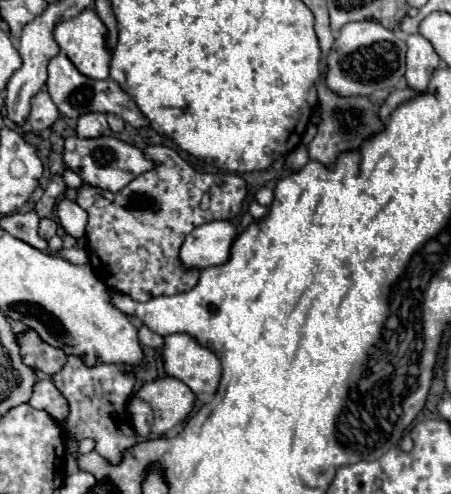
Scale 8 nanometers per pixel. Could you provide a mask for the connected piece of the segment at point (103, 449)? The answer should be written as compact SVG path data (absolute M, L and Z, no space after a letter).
M69 355L65 367L53 375L53 383L69 403L69 415L61 419L61 427L65 429L67 437L73 441L89 437L95 441L95 451L101 457L105 457L109 463L119 463L121 451L137 443L137 433L133 431L127 413L135 375L123 371L119 365L99 363L97 367L89 367L79 355Z

